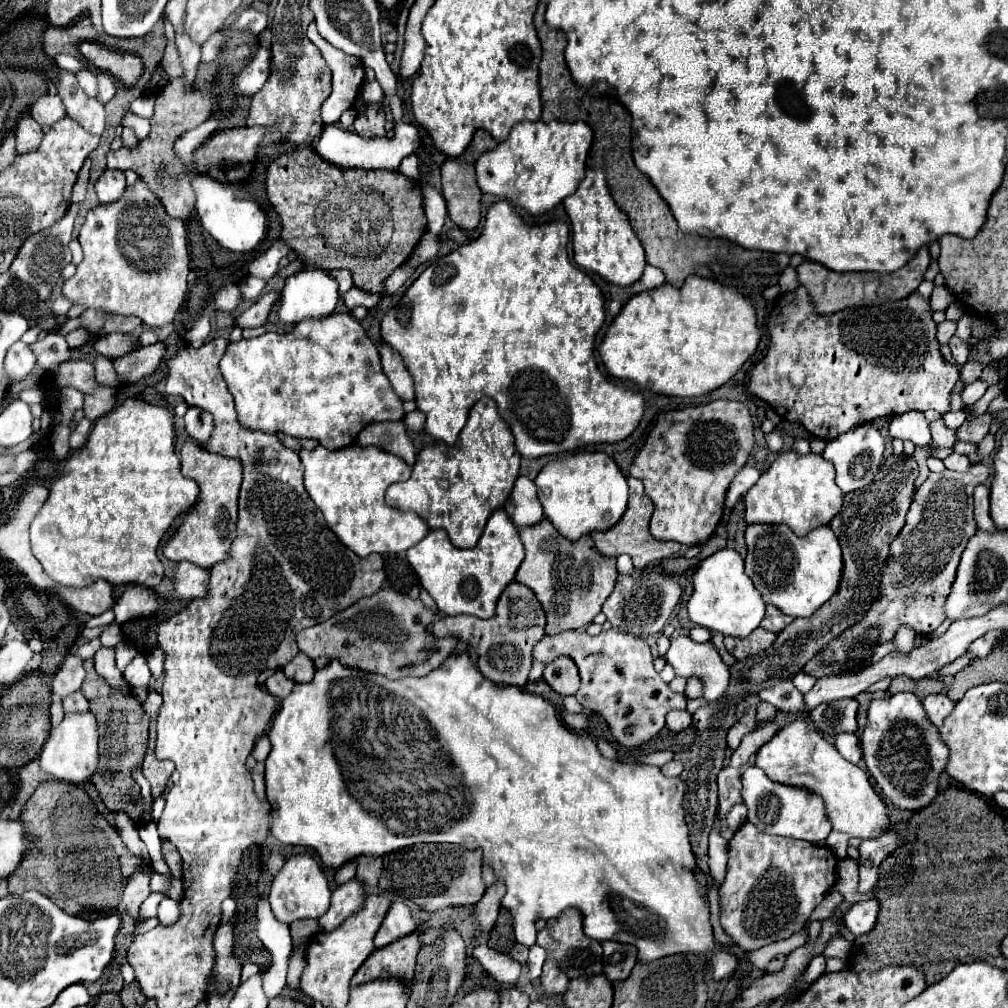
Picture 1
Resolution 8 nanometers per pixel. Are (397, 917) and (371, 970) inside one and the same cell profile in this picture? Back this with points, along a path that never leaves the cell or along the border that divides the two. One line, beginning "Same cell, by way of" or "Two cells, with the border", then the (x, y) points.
Two cells, with the border (375, 949), (386, 947), (386, 945), (390, 945), (390, 943), (403, 939), (406, 935), (411, 935), (419, 930)

